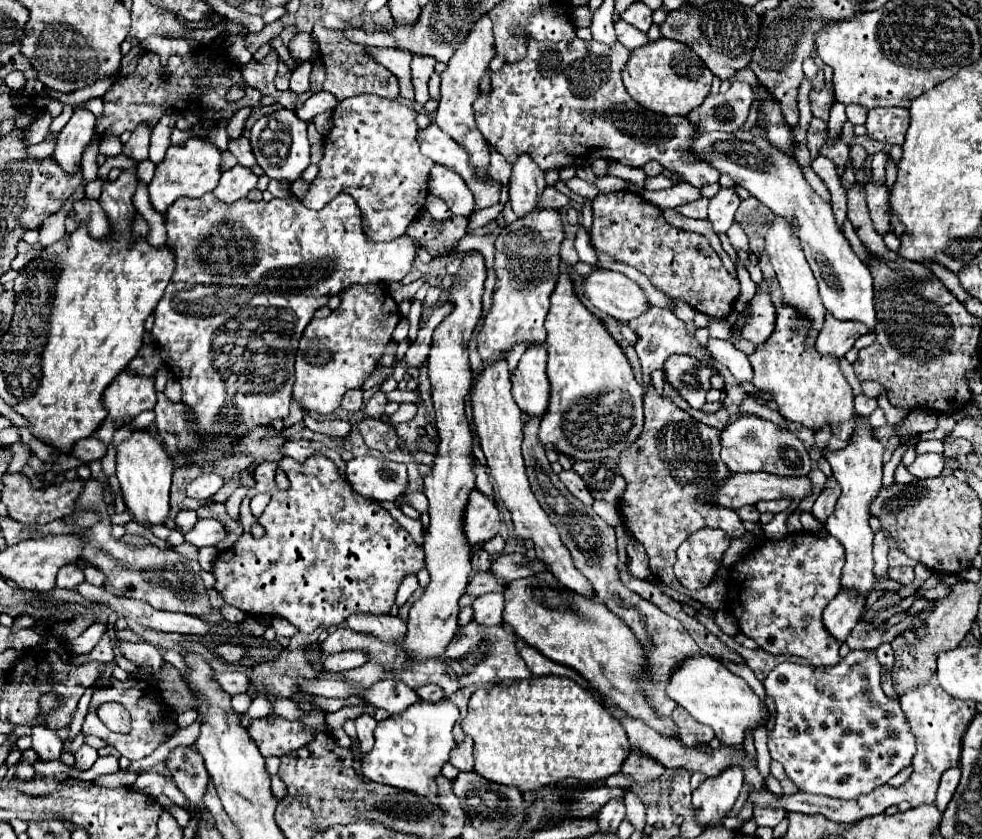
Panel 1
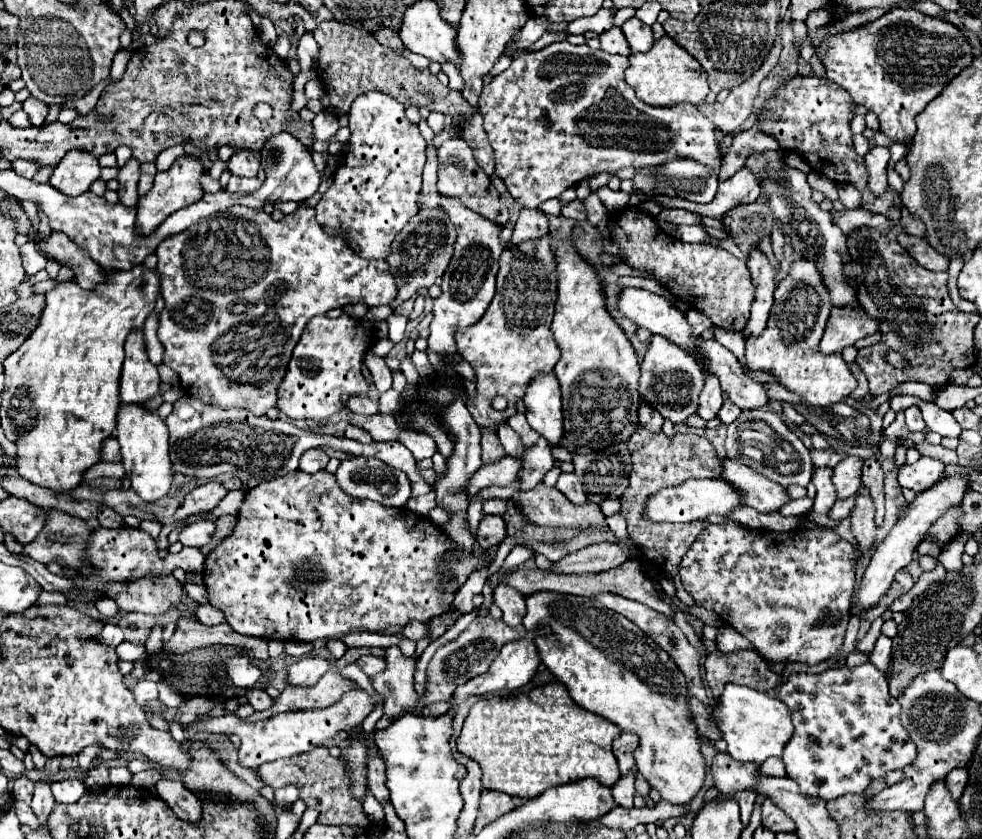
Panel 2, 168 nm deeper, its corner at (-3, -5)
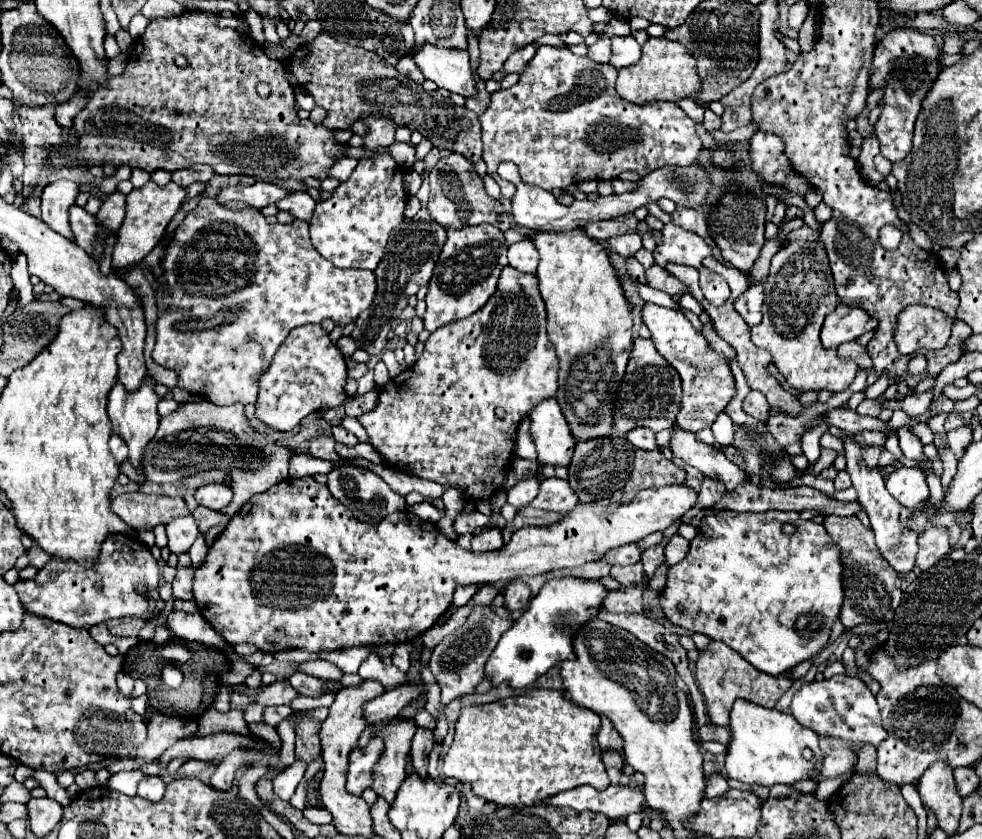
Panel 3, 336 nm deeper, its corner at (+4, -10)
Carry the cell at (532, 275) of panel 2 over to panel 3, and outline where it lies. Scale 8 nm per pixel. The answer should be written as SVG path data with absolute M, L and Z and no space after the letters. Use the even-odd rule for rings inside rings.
M506 266L500 272L492 300L488 300L480 312L430 334L422 358L382 386L378 406L358 420L370 436L370 444L380 452L388 466L434 480L442 486L456 486L466 500L478 500L484 494L494 494L500 488L504 474L510 470L520 420L540 400L554 396L556 390L558 358L546 336L546 308L538 290L538 278ZM498 406L506 410L502 420L494 414L494 408Z

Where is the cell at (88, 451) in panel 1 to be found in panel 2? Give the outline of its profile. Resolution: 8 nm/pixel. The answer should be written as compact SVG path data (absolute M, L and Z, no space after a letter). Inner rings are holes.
M109 437L105 443L103 443L103 461L121 461L121 455L119 455L119 443L115 437Z

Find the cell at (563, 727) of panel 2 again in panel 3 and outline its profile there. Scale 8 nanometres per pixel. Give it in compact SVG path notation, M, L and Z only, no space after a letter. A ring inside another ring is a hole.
M534 688L526 694L504 698L492 704L462 708L456 722L454 742L444 756L444 776L456 778L472 786L472 792L488 802L500 806L532 806L542 804L548 796L556 792L570 790L582 784L590 784L598 790L610 786L608 774L602 762L602 750L596 744L596 734L600 730L600 716L572 704L564 692Z

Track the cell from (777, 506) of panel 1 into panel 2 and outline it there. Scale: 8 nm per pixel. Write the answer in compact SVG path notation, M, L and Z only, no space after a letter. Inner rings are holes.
M723 459L721 463L723 481L731 483L731 487L735 487L739 495L743 495L745 505L761 513L769 513L781 509L789 501L789 495L783 487L771 483L771 479L763 479L763 475L751 471L751 467L747 467L745 463L735 463L733 459Z

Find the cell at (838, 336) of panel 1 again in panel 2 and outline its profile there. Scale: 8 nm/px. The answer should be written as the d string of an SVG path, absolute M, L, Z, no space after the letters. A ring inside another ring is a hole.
M833 307L819 349L825 355L841 353L845 347L855 345L859 339L877 333L877 327L877 319L865 311L863 315L855 315L855 311L839 311L839 307Z

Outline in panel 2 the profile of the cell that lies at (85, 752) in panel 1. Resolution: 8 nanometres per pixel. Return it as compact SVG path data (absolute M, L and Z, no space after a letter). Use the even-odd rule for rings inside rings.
M69 779L69 781L61 781L61 783L51 783L51 791L57 803L75 803L79 801L79 797L85 793L83 783Z

